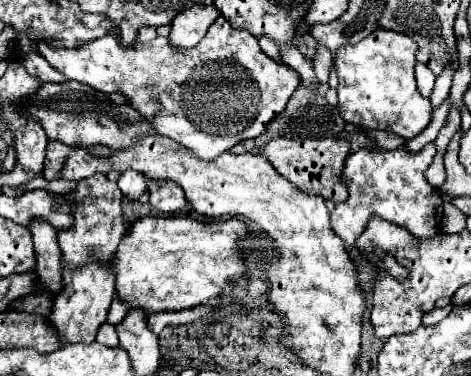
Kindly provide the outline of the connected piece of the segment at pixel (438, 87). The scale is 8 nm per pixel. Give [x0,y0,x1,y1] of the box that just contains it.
[431,67,453,109]

